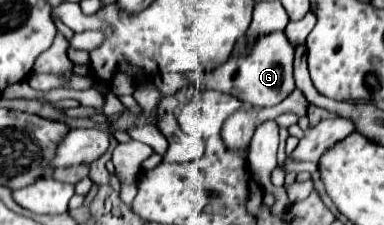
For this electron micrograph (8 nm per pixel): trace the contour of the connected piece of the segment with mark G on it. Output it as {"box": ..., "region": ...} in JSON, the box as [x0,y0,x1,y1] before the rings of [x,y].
{"box":[199,31,295,107],"region":[[[283,31],[259,37],[255,43],[249,45],[249,51],[243,51],[241,57],[231,57],[215,73],[205,75],[205,79],[201,77],[199,83],[203,85],[203,89],[215,89],[233,95],[241,103],[251,107],[273,107],[281,103],[295,89],[293,47]]]}

